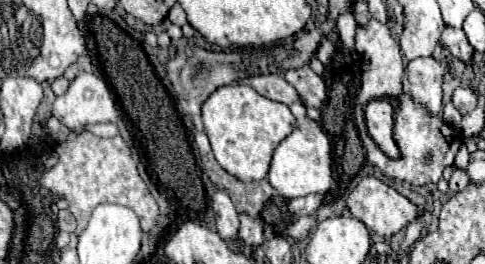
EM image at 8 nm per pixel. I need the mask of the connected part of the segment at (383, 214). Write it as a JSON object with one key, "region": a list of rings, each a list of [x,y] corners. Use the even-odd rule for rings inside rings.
{"region":[[[365,176],[359,180],[359,184],[353,188],[353,192],[347,198],[347,208],[355,218],[359,218],[371,232],[379,234],[381,238],[391,238],[393,234],[415,222],[419,216],[419,210],[411,200],[401,196],[397,190],[393,190],[387,184],[373,184],[373,176]]]}

